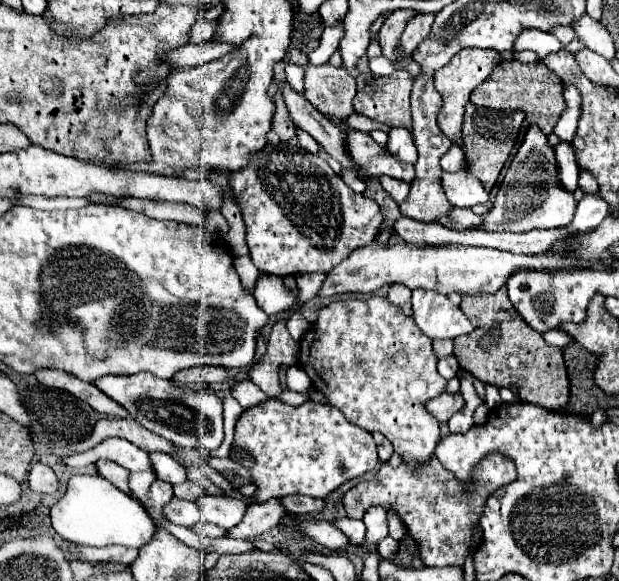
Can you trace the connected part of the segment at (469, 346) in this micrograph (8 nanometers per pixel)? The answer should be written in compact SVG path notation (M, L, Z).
M506 288L496 294L462 296L460 310L464 310L474 326L474 332L454 338L454 356L462 368L472 372L484 384L516 388L522 402L538 404L548 410L562 410L568 404L570 382L562 350L548 346L542 334L526 326L522 316L510 304Z

